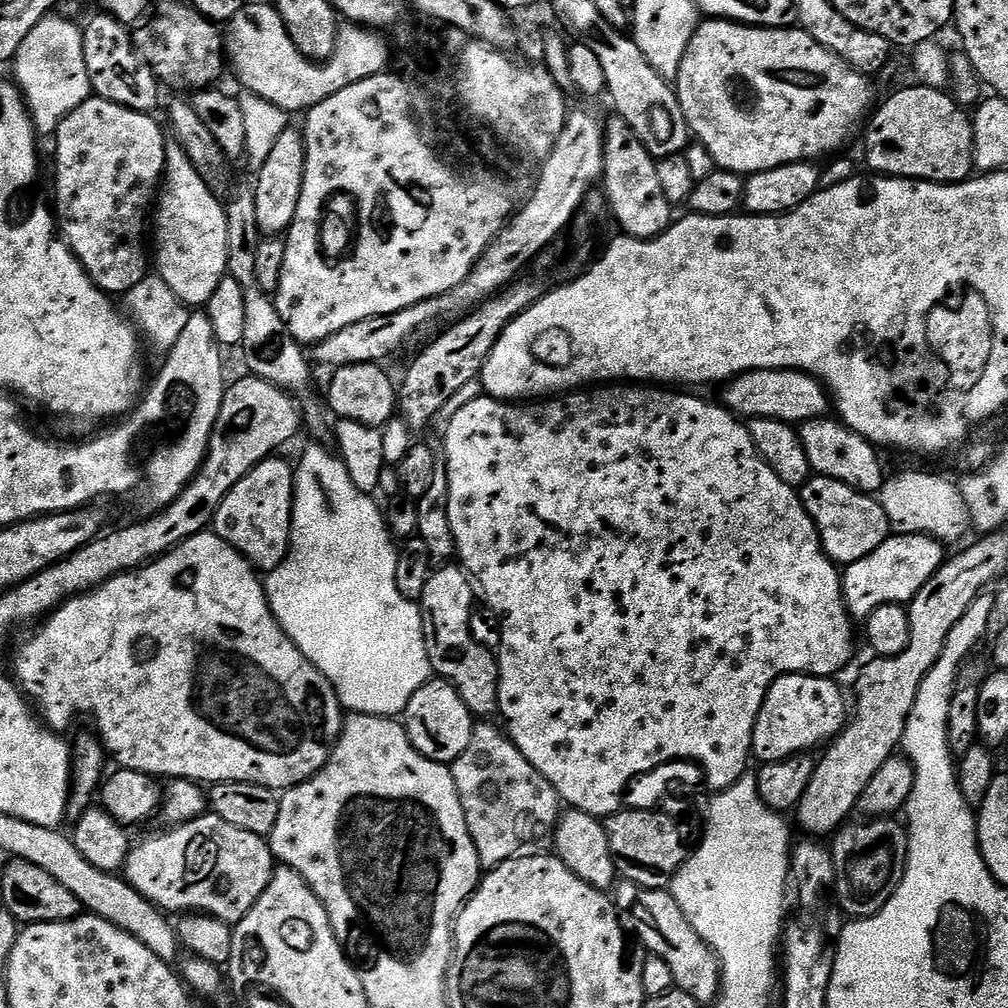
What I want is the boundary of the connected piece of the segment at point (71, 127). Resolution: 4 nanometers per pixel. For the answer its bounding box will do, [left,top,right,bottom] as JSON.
[54,95,166,294]

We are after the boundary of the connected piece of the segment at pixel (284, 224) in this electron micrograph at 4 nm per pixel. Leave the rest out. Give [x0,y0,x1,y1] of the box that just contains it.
[254,126,306,238]

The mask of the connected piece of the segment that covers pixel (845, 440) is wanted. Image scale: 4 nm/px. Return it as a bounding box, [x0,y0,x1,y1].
[798,418,886,493]

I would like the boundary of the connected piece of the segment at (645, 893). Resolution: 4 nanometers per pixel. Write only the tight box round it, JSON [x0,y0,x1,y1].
[614,879,720,1006]

